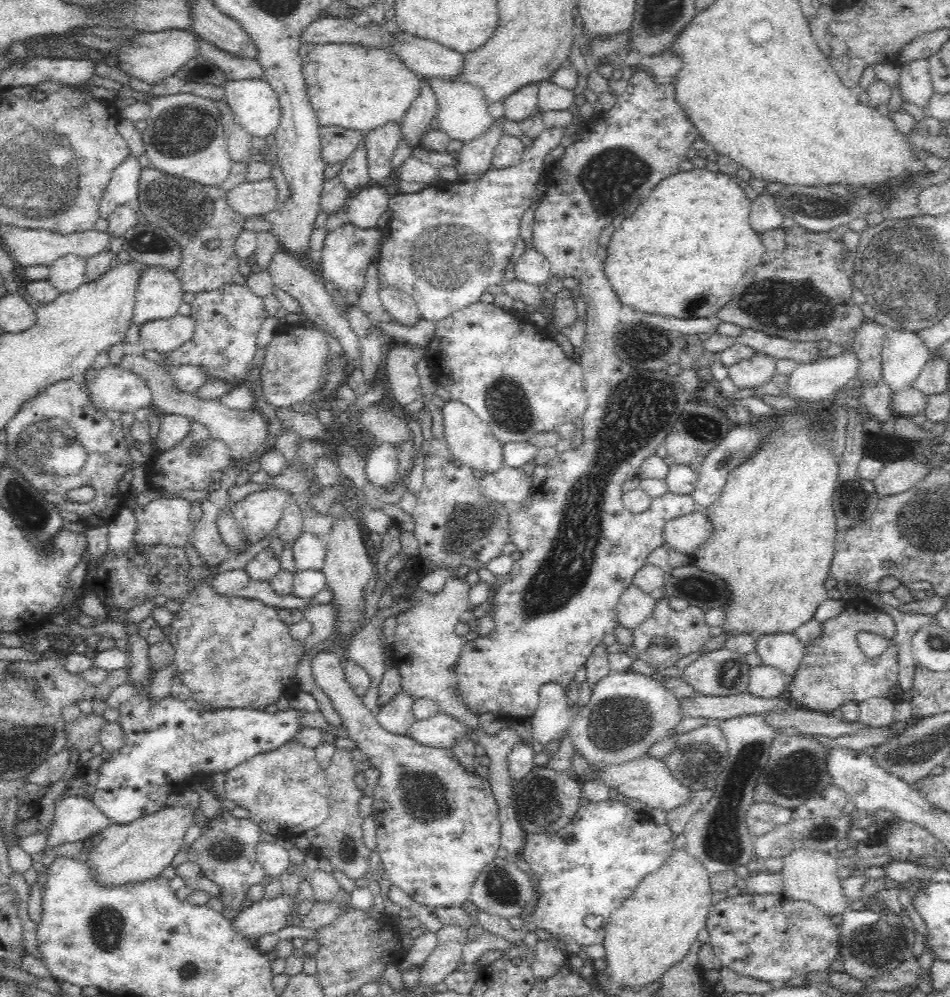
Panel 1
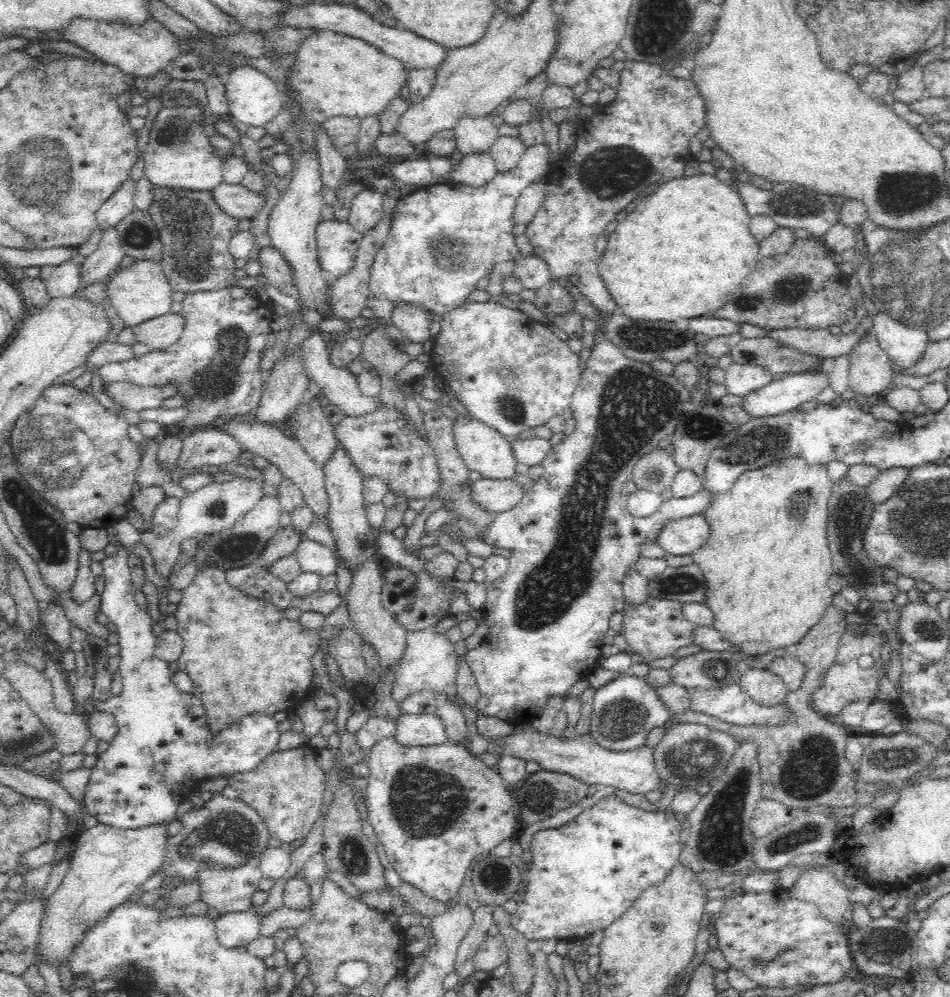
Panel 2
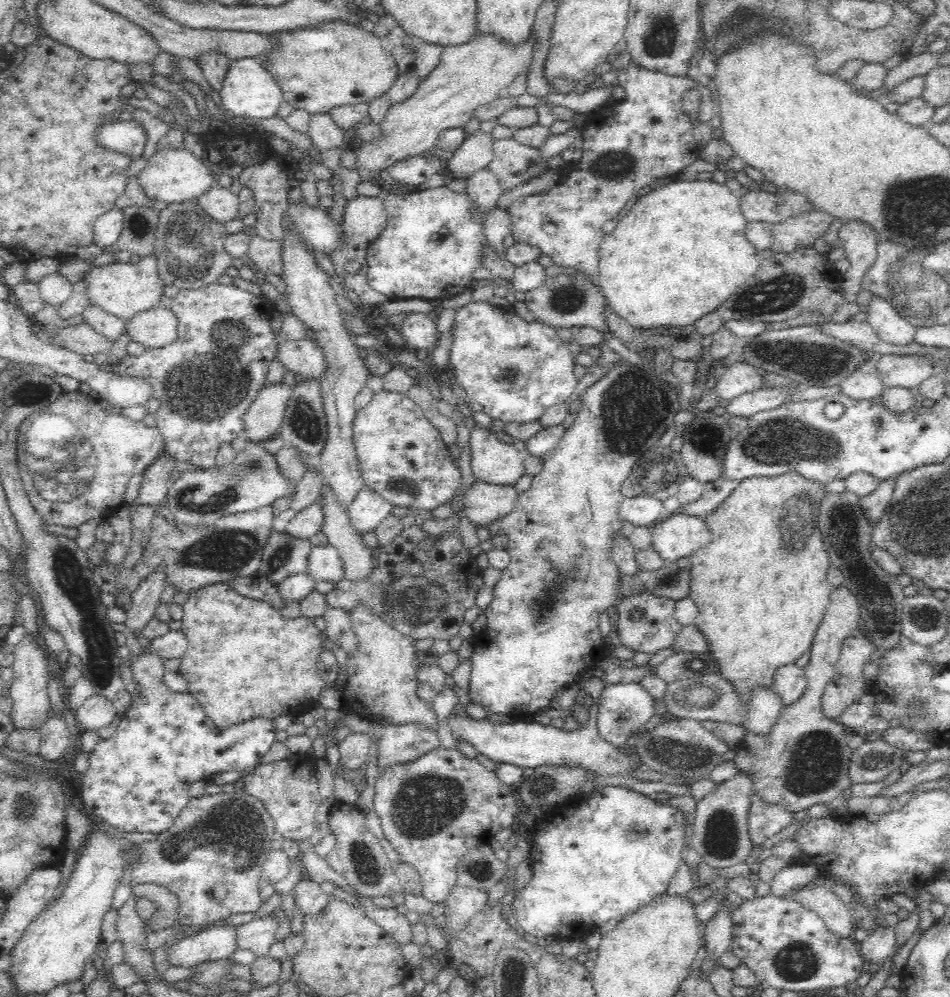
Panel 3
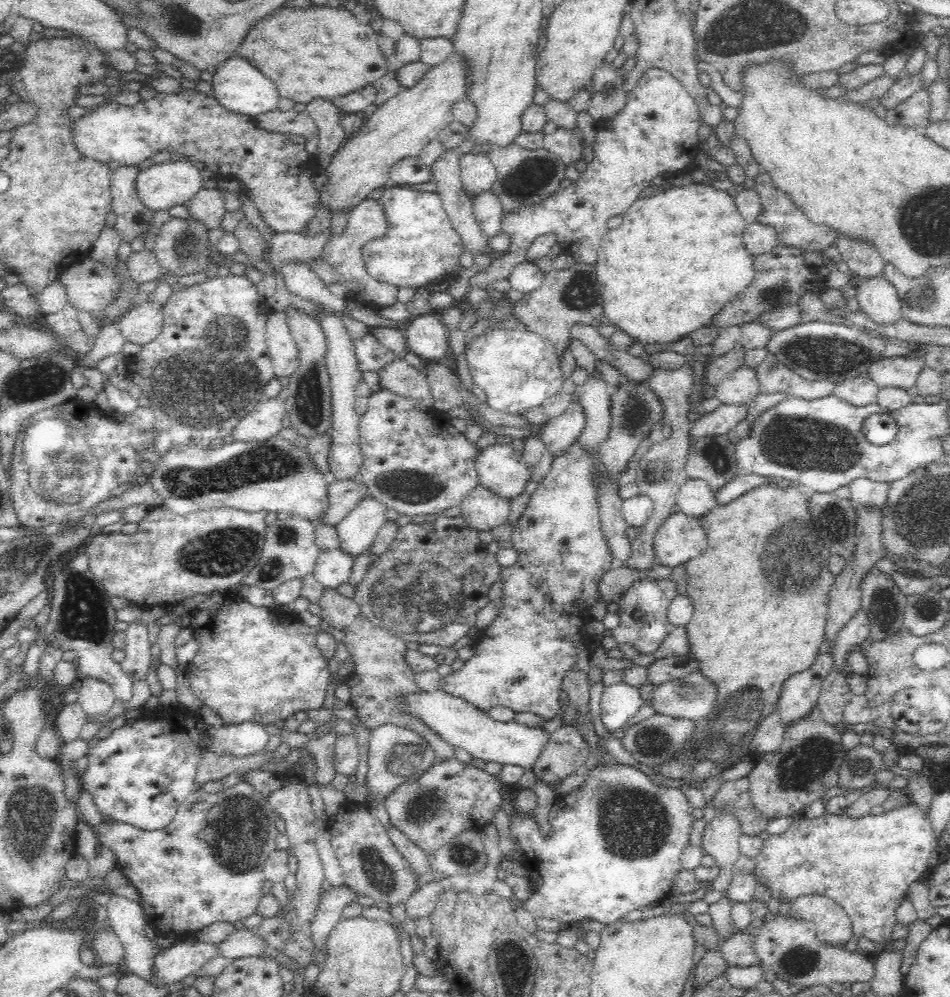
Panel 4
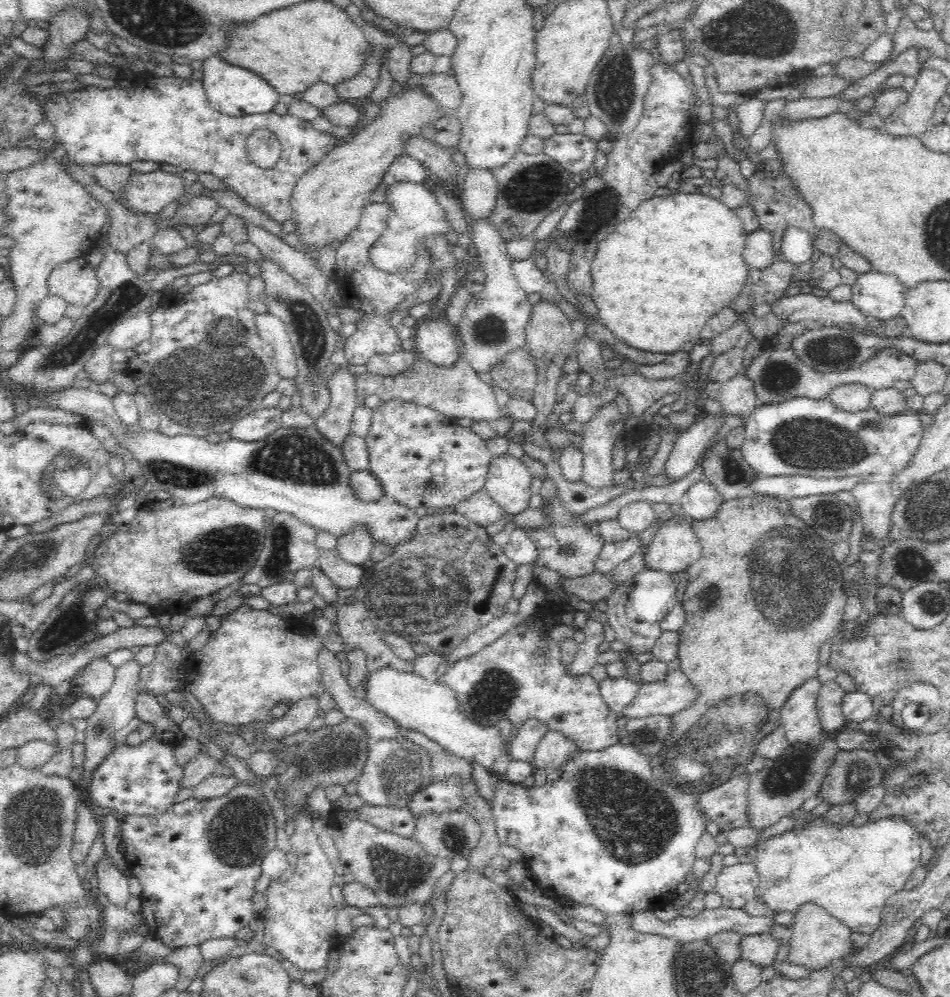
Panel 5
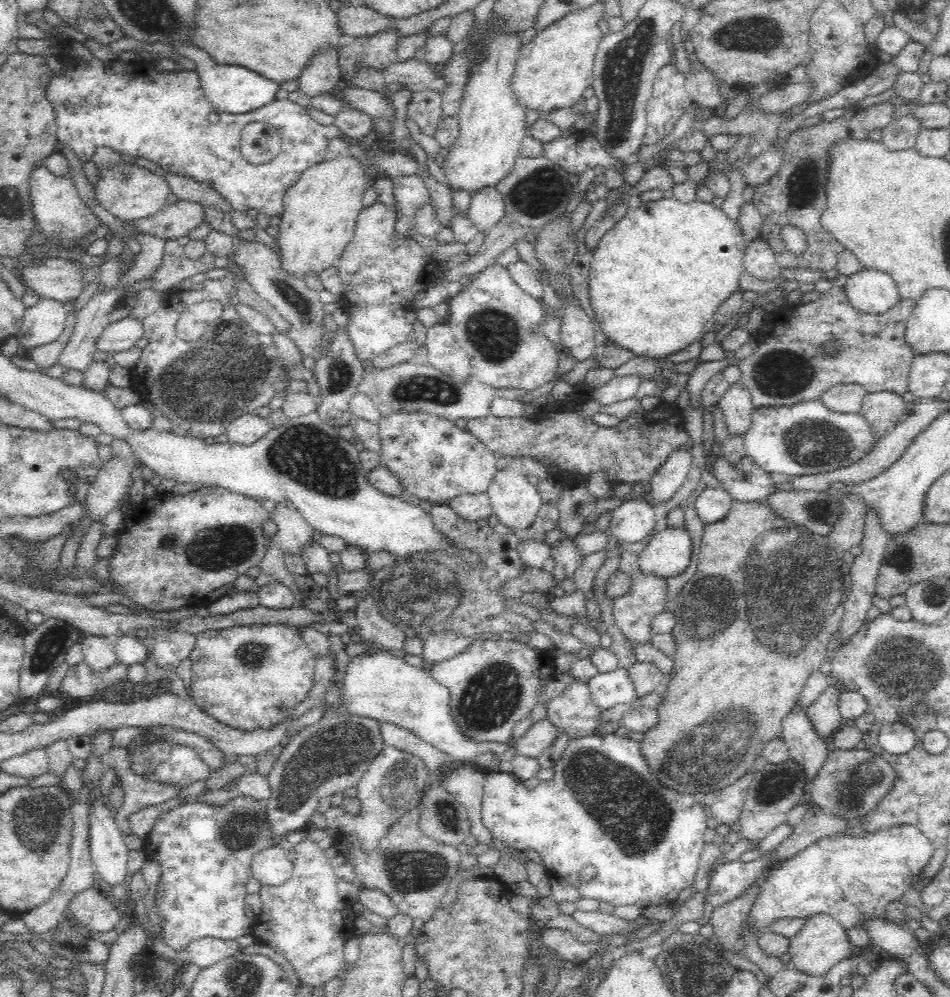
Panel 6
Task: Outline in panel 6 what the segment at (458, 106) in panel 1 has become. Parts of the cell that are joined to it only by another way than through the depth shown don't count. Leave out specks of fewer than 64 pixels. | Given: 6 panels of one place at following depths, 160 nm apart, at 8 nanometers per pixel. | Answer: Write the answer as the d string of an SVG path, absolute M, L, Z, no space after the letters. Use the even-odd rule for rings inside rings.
M486 186L472 192L466 214L478 232L488 232L504 216L501 192L498 192L495 186Z

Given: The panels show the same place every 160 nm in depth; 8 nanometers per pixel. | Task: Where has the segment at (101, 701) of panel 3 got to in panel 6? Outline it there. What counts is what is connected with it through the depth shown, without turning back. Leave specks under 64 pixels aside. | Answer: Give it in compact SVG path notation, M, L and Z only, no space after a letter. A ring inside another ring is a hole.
M83 635L80 639L84 662L92 671L103 671L117 663L115 640L109 637Z

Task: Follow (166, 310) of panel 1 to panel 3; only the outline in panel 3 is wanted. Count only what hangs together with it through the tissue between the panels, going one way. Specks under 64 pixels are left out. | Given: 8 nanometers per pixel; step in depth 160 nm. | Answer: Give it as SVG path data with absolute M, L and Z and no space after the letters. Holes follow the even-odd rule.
M154 254L142 257L136 264L110 263L92 268L85 275L88 302L126 321L136 314L160 307L164 282L159 275Z

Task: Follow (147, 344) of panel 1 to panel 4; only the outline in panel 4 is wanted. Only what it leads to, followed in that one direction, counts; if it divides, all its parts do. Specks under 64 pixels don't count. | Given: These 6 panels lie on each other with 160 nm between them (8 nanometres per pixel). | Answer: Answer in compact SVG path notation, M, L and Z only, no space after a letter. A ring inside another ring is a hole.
M151 301L130 310L117 322L117 327L128 342L144 346L158 338L163 324L163 306Z

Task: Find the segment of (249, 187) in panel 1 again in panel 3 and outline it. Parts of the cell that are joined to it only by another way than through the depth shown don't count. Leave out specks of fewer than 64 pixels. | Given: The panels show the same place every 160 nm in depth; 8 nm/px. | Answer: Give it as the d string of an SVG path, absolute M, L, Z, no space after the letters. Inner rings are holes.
M218 184L211 186L196 201L216 222L227 223L239 215L239 196Z

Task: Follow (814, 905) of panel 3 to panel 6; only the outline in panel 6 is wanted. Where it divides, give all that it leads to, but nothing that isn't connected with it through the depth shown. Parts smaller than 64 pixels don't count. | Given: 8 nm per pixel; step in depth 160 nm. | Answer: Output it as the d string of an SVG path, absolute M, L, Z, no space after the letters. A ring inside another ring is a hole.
M818 915L805 920L804 927L794 936L789 938L787 952L790 953L790 965L810 976L822 976L826 974L836 962L842 958L848 958L852 954L853 946L847 938L847 930L844 929L832 916Z

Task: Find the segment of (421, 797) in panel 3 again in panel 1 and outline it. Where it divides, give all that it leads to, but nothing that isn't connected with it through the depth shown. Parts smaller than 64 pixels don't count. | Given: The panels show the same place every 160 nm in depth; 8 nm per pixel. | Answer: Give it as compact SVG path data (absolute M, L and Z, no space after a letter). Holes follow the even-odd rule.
M321 650L313 656L311 660L311 673L316 681L316 684L330 697L336 712L340 715L341 724L347 730L346 734L357 744L357 747L366 754L370 759L371 766L380 771L380 778L378 784L374 787L373 798L367 802L367 812L371 814L375 822L377 832L377 851L380 854L382 862L380 867L384 869L386 878L392 882L393 887L398 887L401 891L406 893L412 901L418 905L424 905L433 908L450 908L454 906L461 906L465 901L469 901L472 886L478 880L478 876L482 874L482 870L497 858L497 852L500 847L500 819L498 814L498 805L494 798L490 783L483 780L478 773L466 771L460 761L454 757L452 749L434 748L431 746L424 746L416 742L407 734L402 736L388 732L385 728L380 726L377 718L368 711L368 708L362 703L359 696L350 689L346 675L342 666L342 658L340 654L334 651Z

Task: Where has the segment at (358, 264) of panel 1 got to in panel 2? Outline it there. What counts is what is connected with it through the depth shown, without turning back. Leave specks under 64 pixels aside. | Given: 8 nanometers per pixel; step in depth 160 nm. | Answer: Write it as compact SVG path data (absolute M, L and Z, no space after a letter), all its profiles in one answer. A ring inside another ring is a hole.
M321 219L317 226L316 236L317 253L324 274L329 281L343 280L355 265L355 256L360 241L363 239L363 233L354 230L348 221L338 221L337 219L324 221Z

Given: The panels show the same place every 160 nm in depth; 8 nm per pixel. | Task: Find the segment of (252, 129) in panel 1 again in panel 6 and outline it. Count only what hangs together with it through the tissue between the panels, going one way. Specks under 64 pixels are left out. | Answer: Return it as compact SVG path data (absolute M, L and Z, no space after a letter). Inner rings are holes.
M176 44L173 47L178 54L182 54L196 64L195 71L198 73L199 81L205 97L210 101L217 111L230 114L244 114L251 110L266 106L276 98L279 86L256 74L244 66L220 65L205 50L188 44Z

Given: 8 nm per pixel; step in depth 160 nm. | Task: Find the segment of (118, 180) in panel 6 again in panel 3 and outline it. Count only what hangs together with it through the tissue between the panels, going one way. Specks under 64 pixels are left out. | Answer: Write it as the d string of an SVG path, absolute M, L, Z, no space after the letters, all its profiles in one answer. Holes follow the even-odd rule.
M183 144L181 147L156 148L144 167L137 176L145 196L149 199L162 200L166 204L197 199L201 194L208 192L214 178L209 165L186 149Z

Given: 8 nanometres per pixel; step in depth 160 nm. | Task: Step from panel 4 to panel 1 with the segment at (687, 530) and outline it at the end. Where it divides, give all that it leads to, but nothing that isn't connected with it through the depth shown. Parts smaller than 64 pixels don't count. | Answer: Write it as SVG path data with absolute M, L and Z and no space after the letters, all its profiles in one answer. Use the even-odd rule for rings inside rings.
M704 510L670 520L664 528L666 544L678 552L691 555L707 538L710 538L714 526Z

